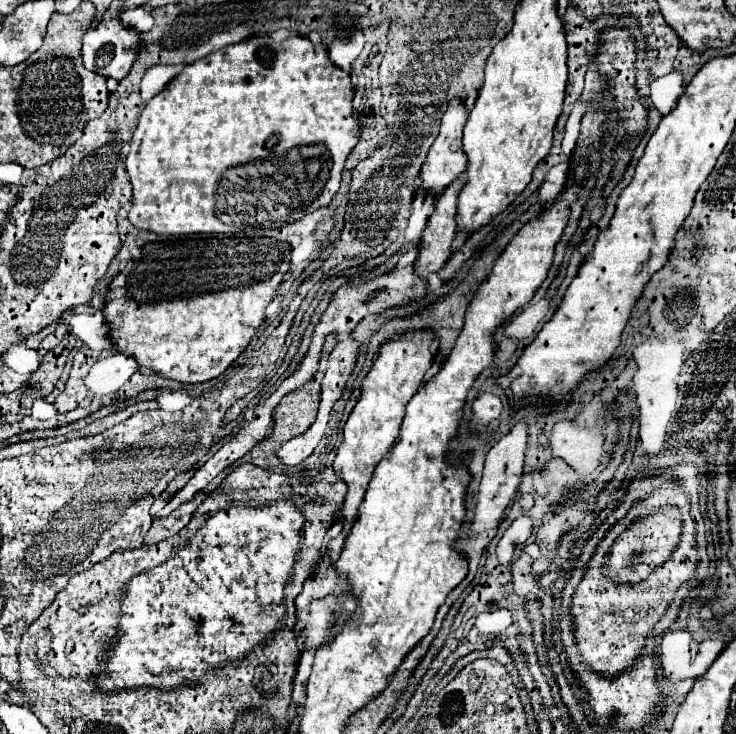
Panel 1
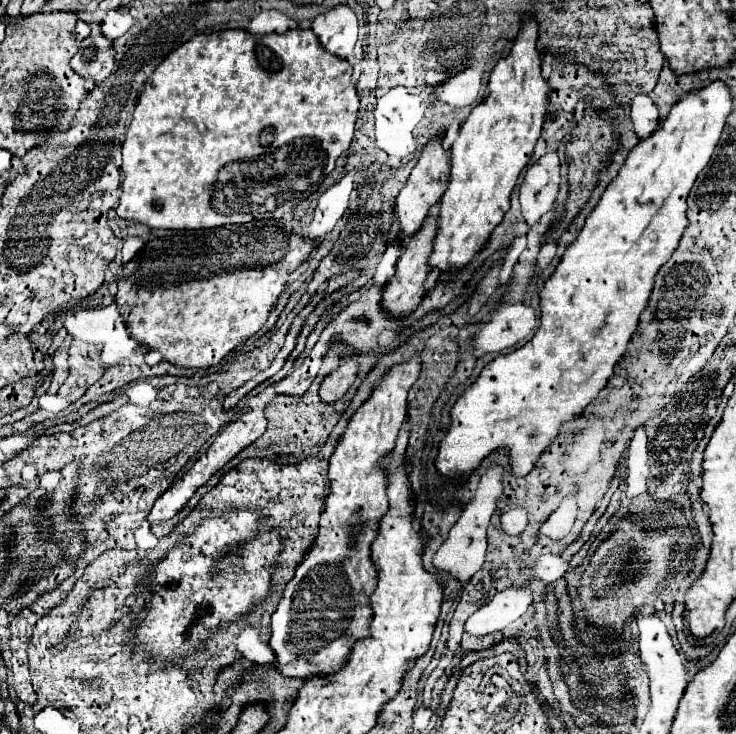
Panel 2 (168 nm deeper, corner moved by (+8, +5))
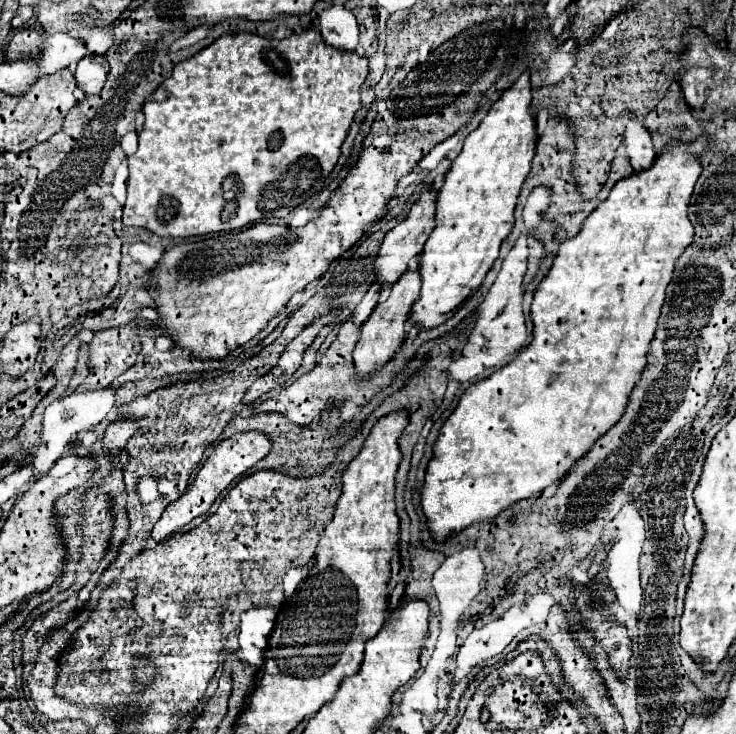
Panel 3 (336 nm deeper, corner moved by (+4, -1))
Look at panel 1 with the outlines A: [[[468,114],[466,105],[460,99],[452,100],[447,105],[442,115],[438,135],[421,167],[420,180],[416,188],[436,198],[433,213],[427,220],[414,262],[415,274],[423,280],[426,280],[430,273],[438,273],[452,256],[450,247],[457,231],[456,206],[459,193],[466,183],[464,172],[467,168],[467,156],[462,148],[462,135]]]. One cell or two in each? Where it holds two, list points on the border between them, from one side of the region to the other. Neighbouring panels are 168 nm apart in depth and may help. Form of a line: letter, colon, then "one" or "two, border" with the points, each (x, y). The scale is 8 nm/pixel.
A: two, border (463, 174), (461, 173), (436, 198)

